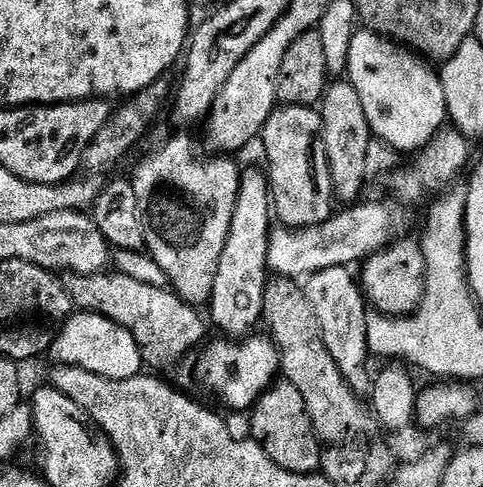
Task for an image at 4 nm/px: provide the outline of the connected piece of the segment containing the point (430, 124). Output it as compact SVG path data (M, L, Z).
M356 31L353 46L349 46L349 66L346 79L361 94L361 106L365 106L365 118L369 118L372 133L378 139L389 142L401 154L414 154L424 148L448 123L447 99L439 81L439 72L431 69L426 59L420 58L410 48L396 44L394 40L379 36L376 32Z

